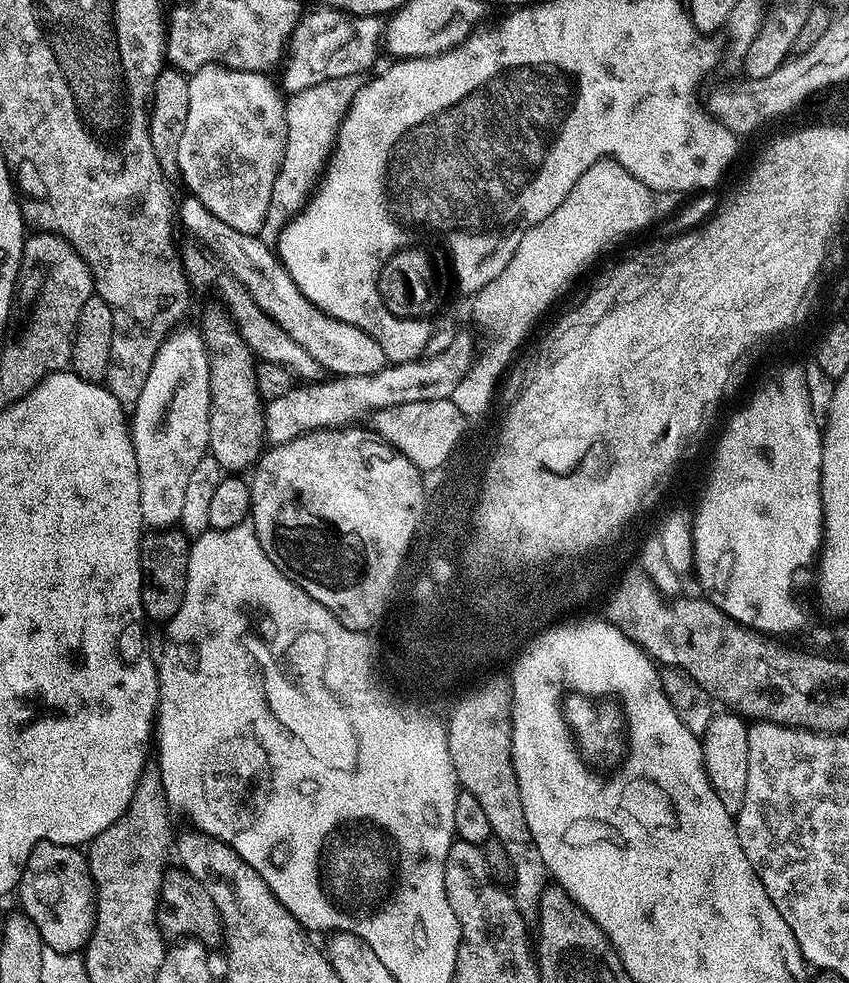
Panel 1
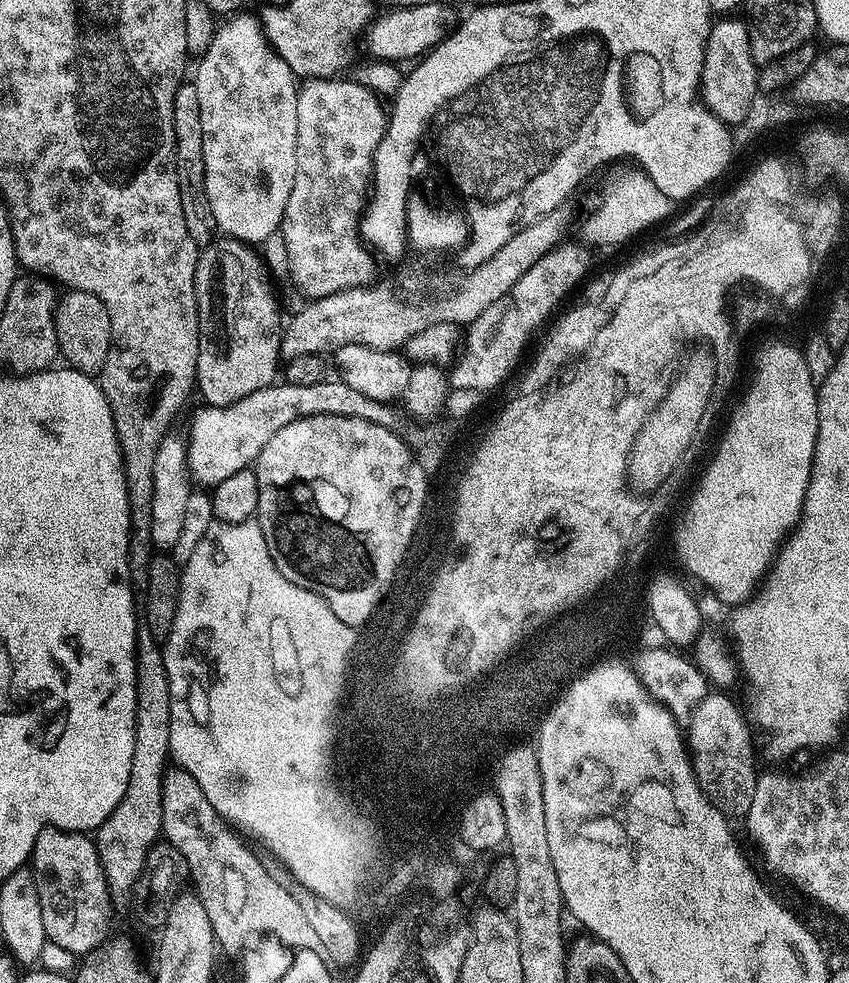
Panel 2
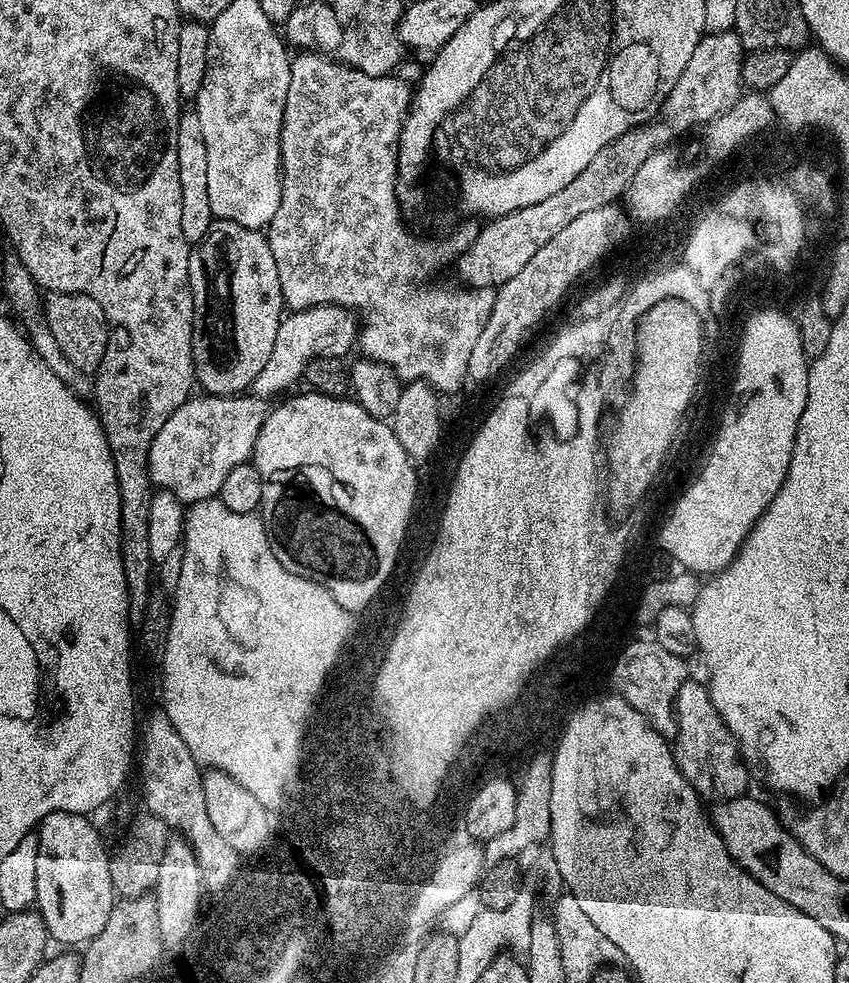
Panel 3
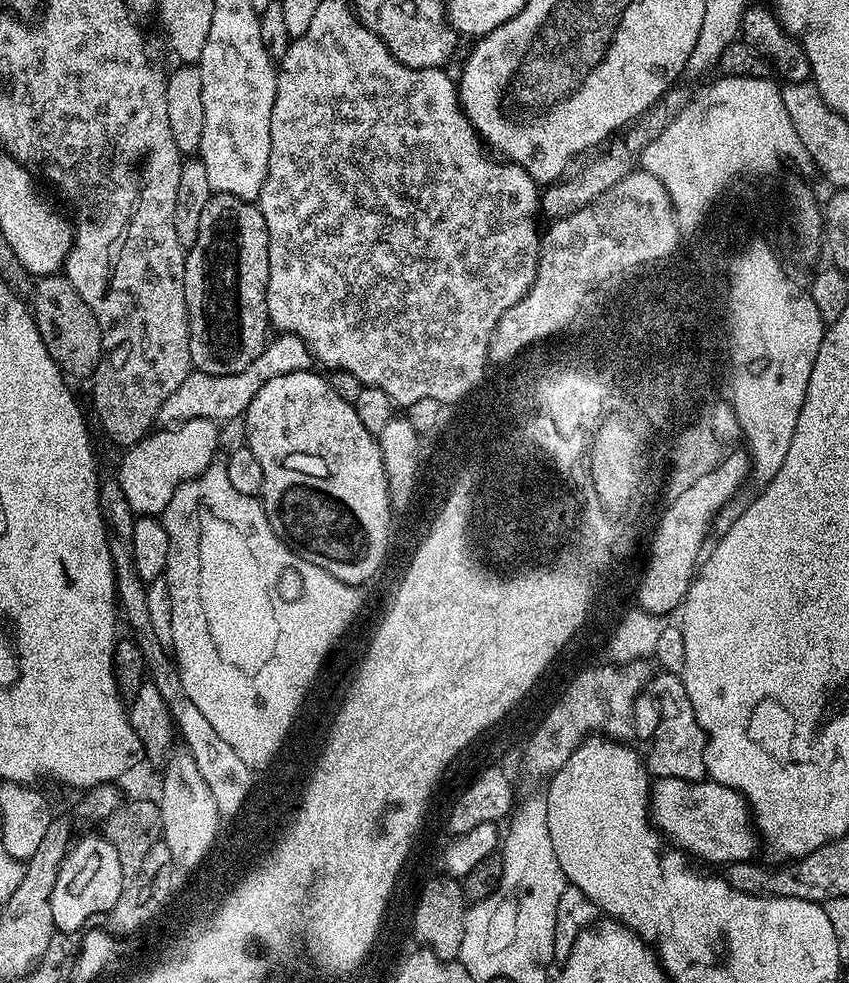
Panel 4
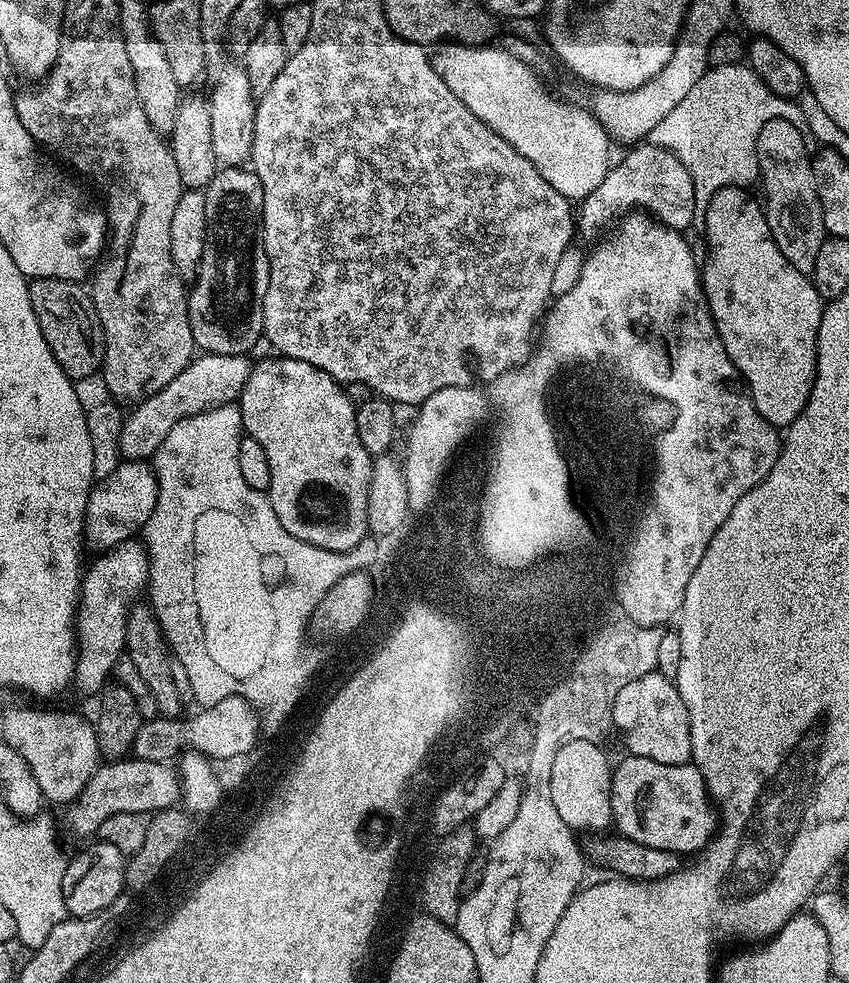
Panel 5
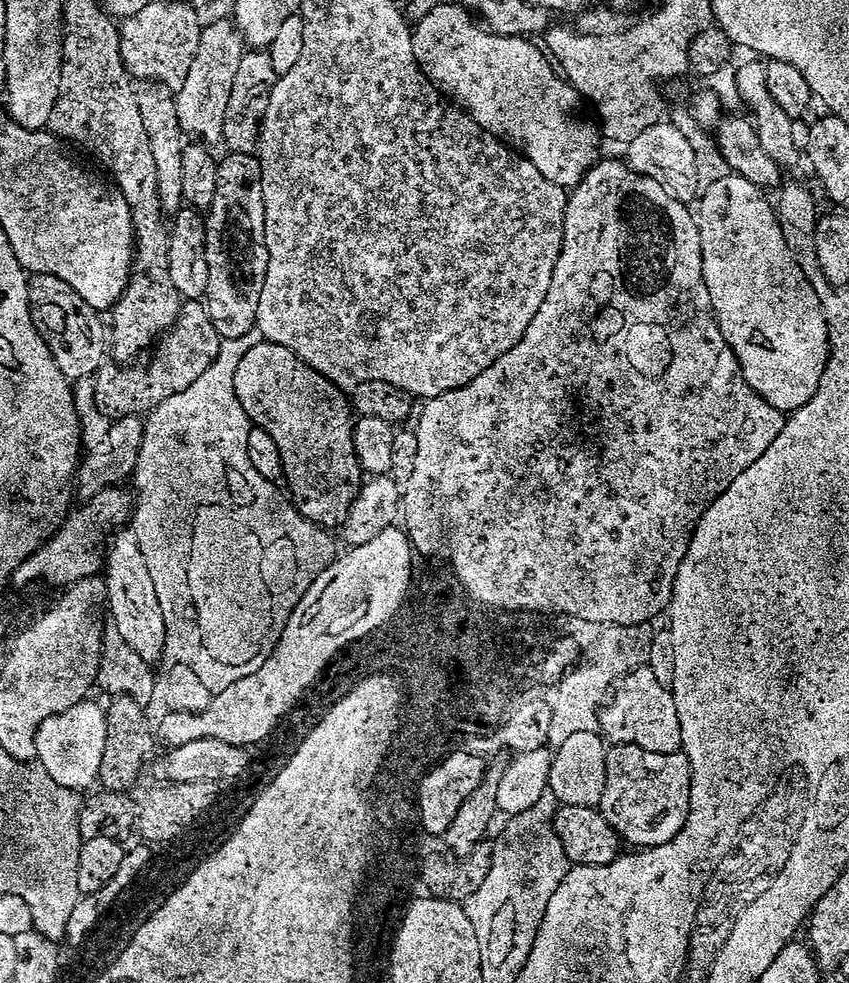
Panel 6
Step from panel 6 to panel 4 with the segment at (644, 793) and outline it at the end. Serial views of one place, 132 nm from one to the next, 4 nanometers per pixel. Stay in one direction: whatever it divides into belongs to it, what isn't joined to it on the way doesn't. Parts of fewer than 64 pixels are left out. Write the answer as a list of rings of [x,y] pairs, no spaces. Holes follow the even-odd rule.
[[[674,776],[653,779],[650,784],[650,819],[669,841],[672,839],[676,843],[673,845],[677,849],[693,857],[701,856],[712,864],[740,864],[756,852],[758,833],[744,797],[725,784],[719,784],[717,780],[683,780]]]

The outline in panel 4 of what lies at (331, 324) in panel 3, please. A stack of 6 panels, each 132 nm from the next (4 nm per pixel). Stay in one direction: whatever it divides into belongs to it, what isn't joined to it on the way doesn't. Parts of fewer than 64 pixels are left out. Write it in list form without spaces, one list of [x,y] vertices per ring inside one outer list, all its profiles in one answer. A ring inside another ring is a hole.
[[[287,334],[277,335],[275,338],[277,340],[267,341],[264,351],[258,358],[254,358],[254,362],[250,362],[250,366],[234,374],[208,374],[193,370],[186,382],[182,382],[182,386],[178,386],[178,390],[174,390],[174,394],[170,394],[166,402],[162,402],[156,420],[164,426],[184,424],[188,420],[239,421],[247,412],[254,394],[258,394],[258,390],[262,390],[262,386],[266,386],[270,378],[278,378],[278,374],[303,372],[313,367],[312,351],[304,345],[302,338]]]

